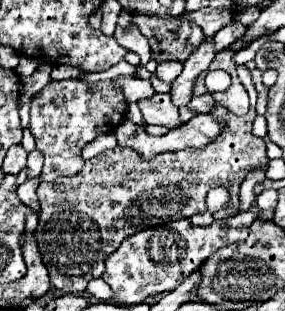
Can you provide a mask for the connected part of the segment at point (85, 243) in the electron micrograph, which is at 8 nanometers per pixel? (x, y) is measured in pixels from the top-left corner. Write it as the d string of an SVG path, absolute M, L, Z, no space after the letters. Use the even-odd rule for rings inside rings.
M240 65L237 75L250 98L249 112L245 116L235 116L216 103L211 112L225 118L227 126L223 134L205 148L185 148L143 160L135 150L121 150L121 146L115 146L113 150L87 160L83 172L75 178L39 184L37 196L41 210L35 238L49 278L57 290L65 294L85 292L89 280L103 276L105 262L101 260L117 250L125 238L149 226L205 212L205 198L211 188L223 186L231 196L231 206L213 212L213 218L225 218L239 212L239 184L247 172L255 166L267 166L269 160L265 156L265 140L251 134L251 124L257 115L257 91L251 73Z

